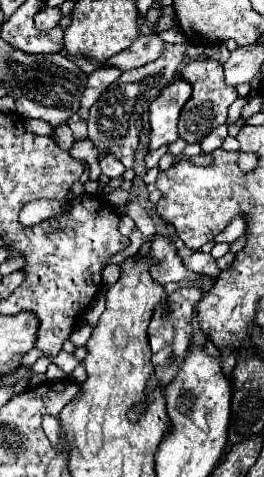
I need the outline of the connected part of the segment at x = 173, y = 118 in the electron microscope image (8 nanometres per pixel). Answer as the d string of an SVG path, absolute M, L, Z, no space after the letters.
M178 79L150 103L150 151L170 145L178 139L178 117L190 95L192 87Z

